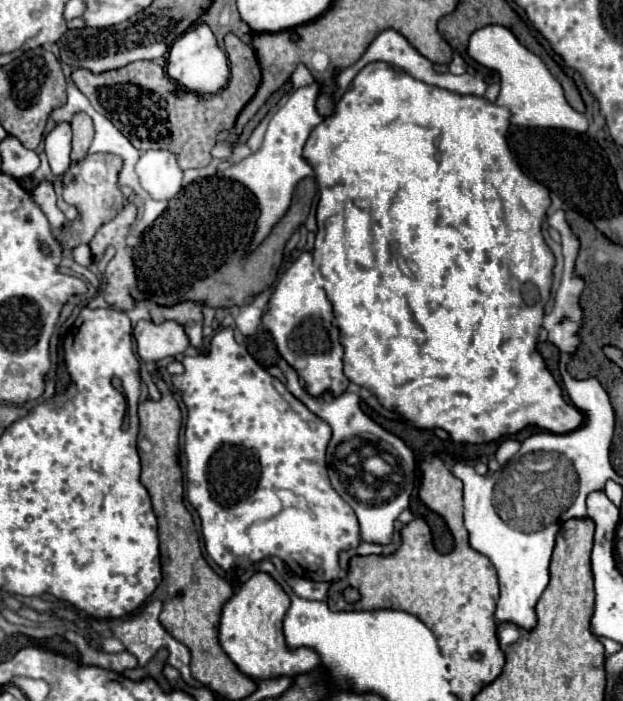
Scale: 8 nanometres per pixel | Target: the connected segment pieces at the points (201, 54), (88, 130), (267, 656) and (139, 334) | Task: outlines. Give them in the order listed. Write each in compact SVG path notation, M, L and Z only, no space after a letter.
M198 21L198 25L194 29L188 29L182 37L178 37L178 41L174 41L174 45L168 51L166 57L166 73L180 83L184 89L190 89L190 93L198 93L198 95L212 95L222 91L222 87L226 85L228 77L230 77L230 67L228 67L228 57L226 53L220 49L214 33L210 31L210 27L206 25L206 21Z
M76 113L74 121L72 121L72 153L70 159L72 161L80 161L82 157L86 157L88 147L94 139L94 123L90 121L90 117L86 117L86 113Z
M264 571L254 573L238 591L226 601L220 617L220 645L226 655L236 663L236 667L252 679L270 677L294 677L298 673L308 673L320 665L320 657L310 647L292 649L286 645L282 633L282 619L290 605L284 589Z
M138 321L134 327L134 339L138 355L146 363L156 363L164 357L174 357L184 353L190 345L186 331L178 321L164 321L162 325L152 321Z

